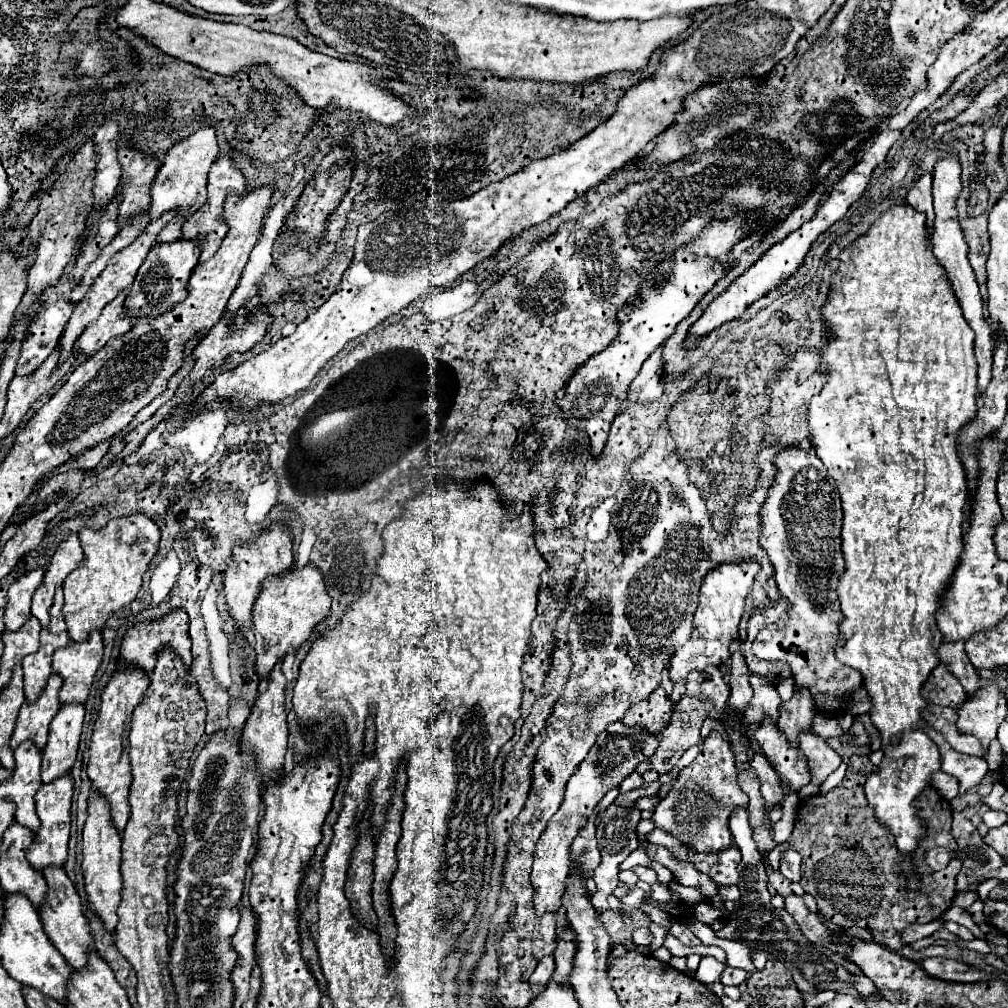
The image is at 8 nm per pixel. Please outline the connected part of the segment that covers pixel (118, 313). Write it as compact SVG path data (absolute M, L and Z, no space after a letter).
M121 291L109 305L105 305L101 317L85 327L85 331L81 333L81 337L75 343L75 351L79 355L91 357L101 347L105 347L105 343L109 339L121 337L131 331L133 323L129 321L129 317L125 317L125 311L123 311L123 301L125 301L127 293L129 291Z

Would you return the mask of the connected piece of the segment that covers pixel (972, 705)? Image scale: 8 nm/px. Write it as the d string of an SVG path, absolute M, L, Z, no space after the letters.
M989 681L975 697L969 697L965 705L961 705L957 729L959 733L973 735L987 749L989 743L997 737L999 725L1005 721L1007 699L997 683Z

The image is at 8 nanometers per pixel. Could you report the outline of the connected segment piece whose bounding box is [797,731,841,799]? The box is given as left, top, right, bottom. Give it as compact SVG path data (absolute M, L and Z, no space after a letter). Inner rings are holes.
M805 733L805 737L801 737L799 741L799 749L807 759L807 769L811 775L811 783L801 789L797 795L799 799L809 799L813 795L819 793L821 783L841 765L841 755L837 751L833 751L823 737L817 737L815 733Z

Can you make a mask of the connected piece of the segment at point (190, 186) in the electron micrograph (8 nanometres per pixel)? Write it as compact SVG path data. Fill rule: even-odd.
M203 127L199 131L195 131L193 135L189 135L185 141L177 143L173 149L169 149L169 153L165 155L153 185L151 185L151 209L149 209L149 217L151 221L155 221L157 217L161 217L165 211L175 211L175 217L165 225L165 229L157 235L155 245L161 243L171 243L181 239L181 227L185 223L185 219L197 211L207 197L207 175L211 165L217 159L217 139L215 139L215 131L211 127Z

